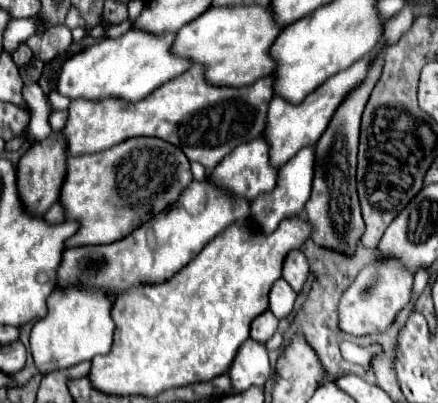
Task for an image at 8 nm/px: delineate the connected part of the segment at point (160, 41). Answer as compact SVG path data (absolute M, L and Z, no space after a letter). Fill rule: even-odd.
M132 26L130 32L126 32L120 38L106 38L90 48L86 48L84 52L68 58L62 66L60 78L58 78L58 92L68 96L70 100L74 98L88 98L88 100L102 100L108 96L120 96L128 102L138 102L142 98L146 98L150 92L154 92L160 84L184 74L190 68L190 60L186 58L178 58L172 54L172 44L176 40L176 32L164 32L164 34L154 34L150 30L144 28L136 28Z

